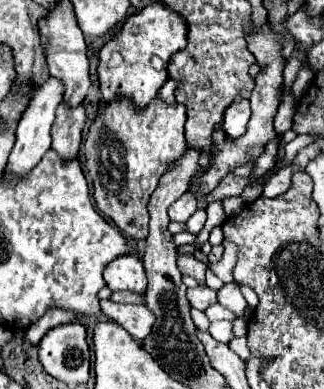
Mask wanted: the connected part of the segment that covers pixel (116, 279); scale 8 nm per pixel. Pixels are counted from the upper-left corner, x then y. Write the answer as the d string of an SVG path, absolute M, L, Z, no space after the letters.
M121 255L105 265L103 277L111 291L137 291L143 293L147 289L147 277L145 267L141 265L139 257L133 255Z

